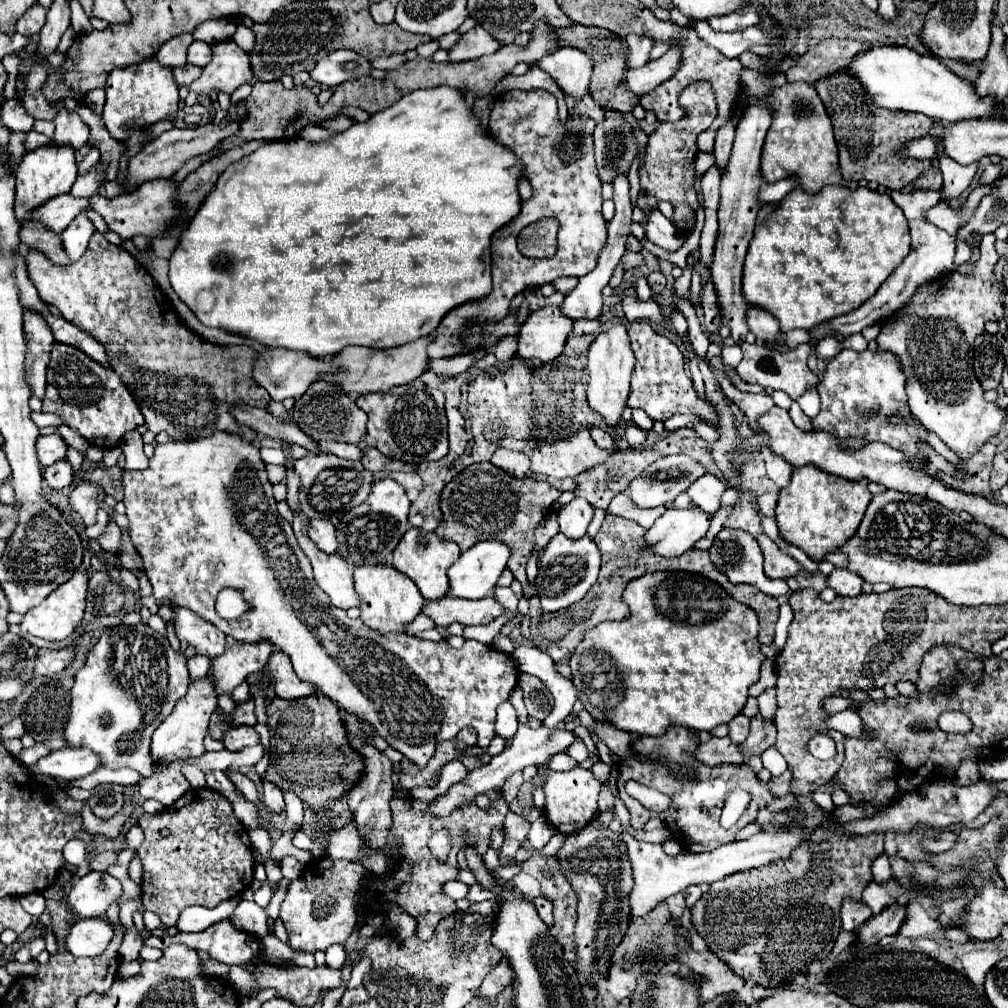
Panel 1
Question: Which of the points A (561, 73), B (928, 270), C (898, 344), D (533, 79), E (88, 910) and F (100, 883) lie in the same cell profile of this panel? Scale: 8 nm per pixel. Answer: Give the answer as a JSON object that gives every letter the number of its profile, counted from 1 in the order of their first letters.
{"A":1,"B":2,"C":3,"D":4,"E":5,"F":5}

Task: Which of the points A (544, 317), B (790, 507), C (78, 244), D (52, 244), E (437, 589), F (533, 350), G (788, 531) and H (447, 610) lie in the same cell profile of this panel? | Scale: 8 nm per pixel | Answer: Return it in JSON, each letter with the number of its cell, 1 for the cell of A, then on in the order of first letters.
{"A":1,"B":2,"C":3,"D":4,"E":5,"F":1,"G":2,"H":6}

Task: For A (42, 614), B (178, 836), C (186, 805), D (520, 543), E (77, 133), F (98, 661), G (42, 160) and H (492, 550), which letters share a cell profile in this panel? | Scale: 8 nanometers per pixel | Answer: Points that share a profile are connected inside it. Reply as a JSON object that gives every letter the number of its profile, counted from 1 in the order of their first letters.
{"A":1,"B":2,"C":2,"D":3,"E":4,"F":5,"G":6,"H":7}

